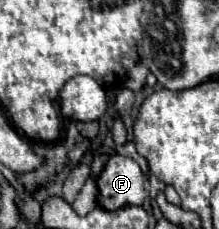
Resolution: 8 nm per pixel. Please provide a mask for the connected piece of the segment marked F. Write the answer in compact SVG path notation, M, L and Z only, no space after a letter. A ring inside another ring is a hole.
M111 155L97 177L97 205L107 211L117 211L127 205L143 205L145 175L131 157Z

